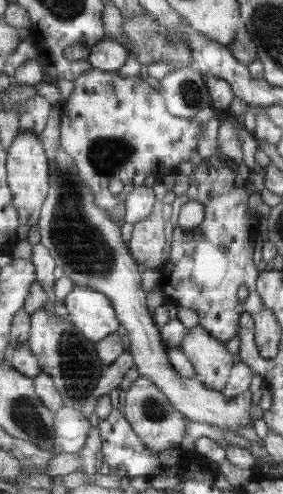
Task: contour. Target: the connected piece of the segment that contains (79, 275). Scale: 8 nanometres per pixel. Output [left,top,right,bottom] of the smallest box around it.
[38,147,252,432]

